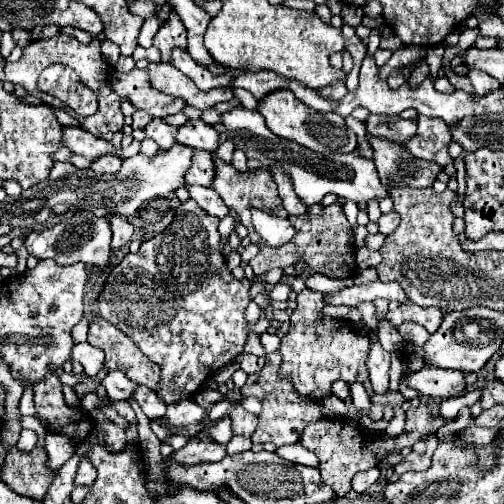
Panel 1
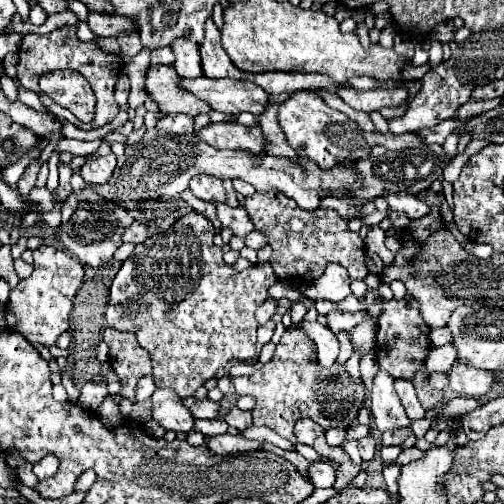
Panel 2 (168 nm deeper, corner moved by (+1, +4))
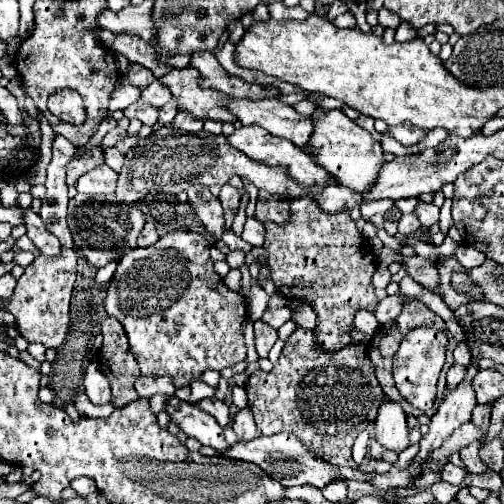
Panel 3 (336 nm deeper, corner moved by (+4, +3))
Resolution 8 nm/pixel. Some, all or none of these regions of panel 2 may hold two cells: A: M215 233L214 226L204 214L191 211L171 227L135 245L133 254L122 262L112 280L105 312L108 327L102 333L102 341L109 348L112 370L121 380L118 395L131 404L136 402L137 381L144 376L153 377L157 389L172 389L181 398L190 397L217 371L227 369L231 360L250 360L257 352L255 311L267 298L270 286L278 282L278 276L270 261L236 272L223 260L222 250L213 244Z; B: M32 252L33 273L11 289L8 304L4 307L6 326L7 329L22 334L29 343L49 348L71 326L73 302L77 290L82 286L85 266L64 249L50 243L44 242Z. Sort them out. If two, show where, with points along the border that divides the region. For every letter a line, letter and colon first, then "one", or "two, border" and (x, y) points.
A: two, border (108, 327), (130, 331), (135, 336), (136, 341), (149, 354), (151, 360), (150, 375)
B: one

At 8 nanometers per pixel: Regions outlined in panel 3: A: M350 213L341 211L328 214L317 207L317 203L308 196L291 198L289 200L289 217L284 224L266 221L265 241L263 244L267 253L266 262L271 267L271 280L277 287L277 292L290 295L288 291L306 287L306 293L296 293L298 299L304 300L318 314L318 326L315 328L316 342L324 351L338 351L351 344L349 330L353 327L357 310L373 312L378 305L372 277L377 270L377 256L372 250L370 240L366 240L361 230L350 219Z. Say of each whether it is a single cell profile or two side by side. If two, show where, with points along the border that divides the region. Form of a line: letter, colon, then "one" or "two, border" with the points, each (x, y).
A: one

